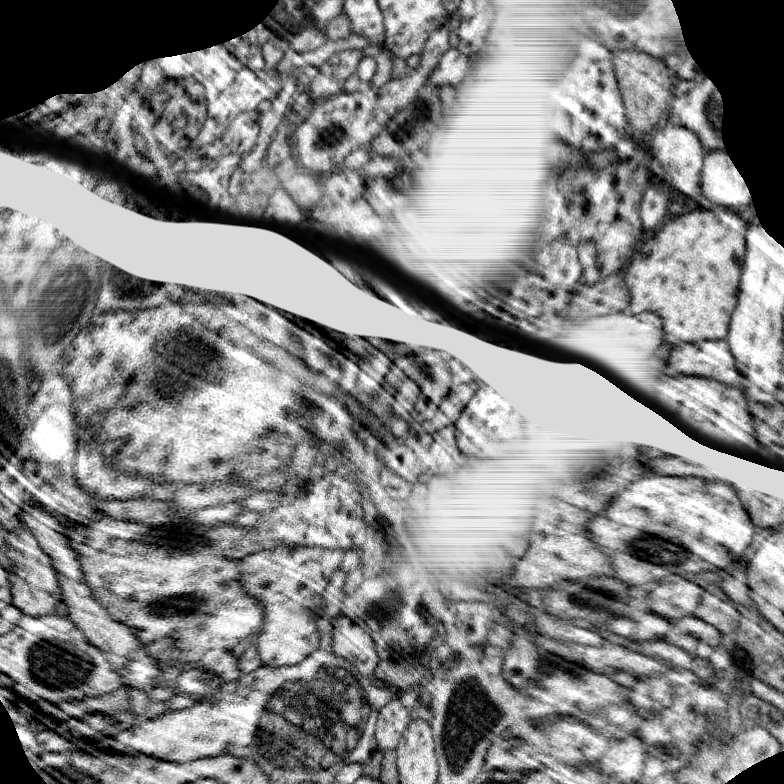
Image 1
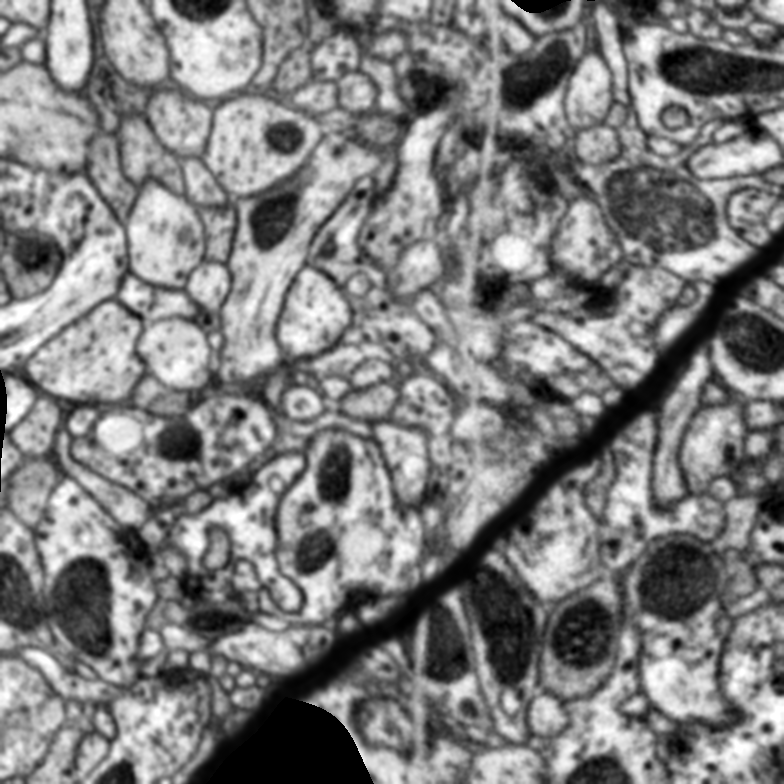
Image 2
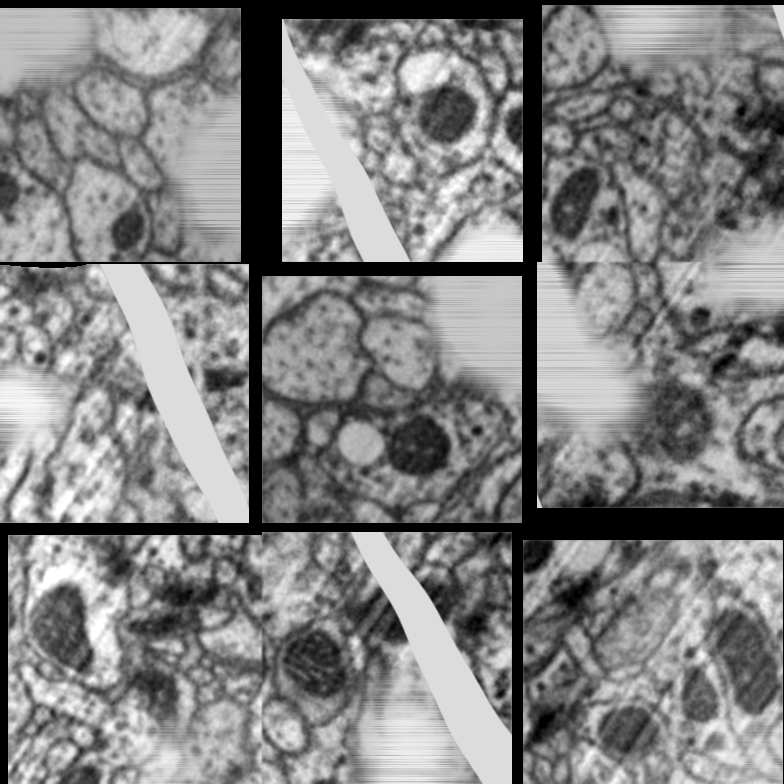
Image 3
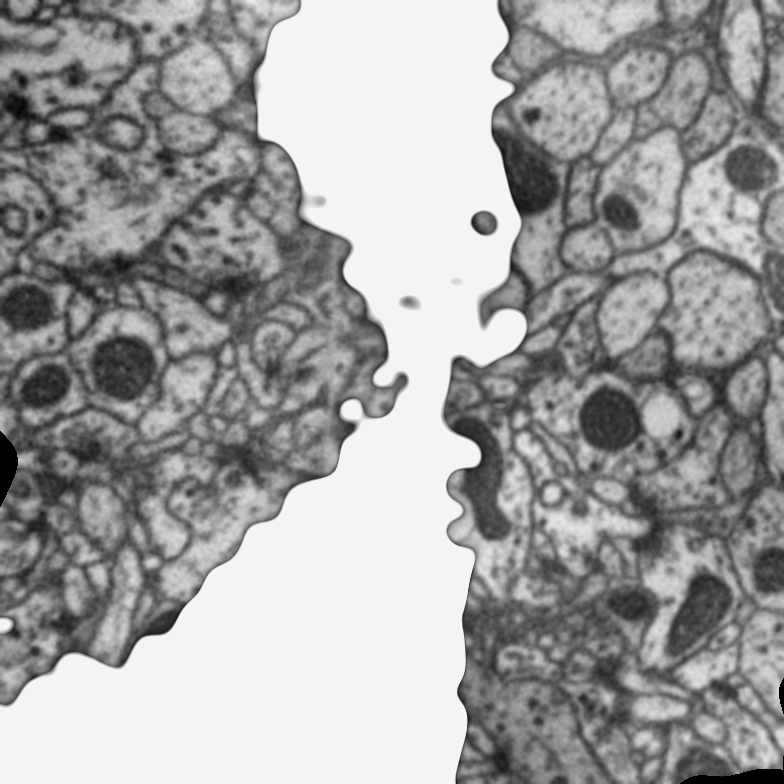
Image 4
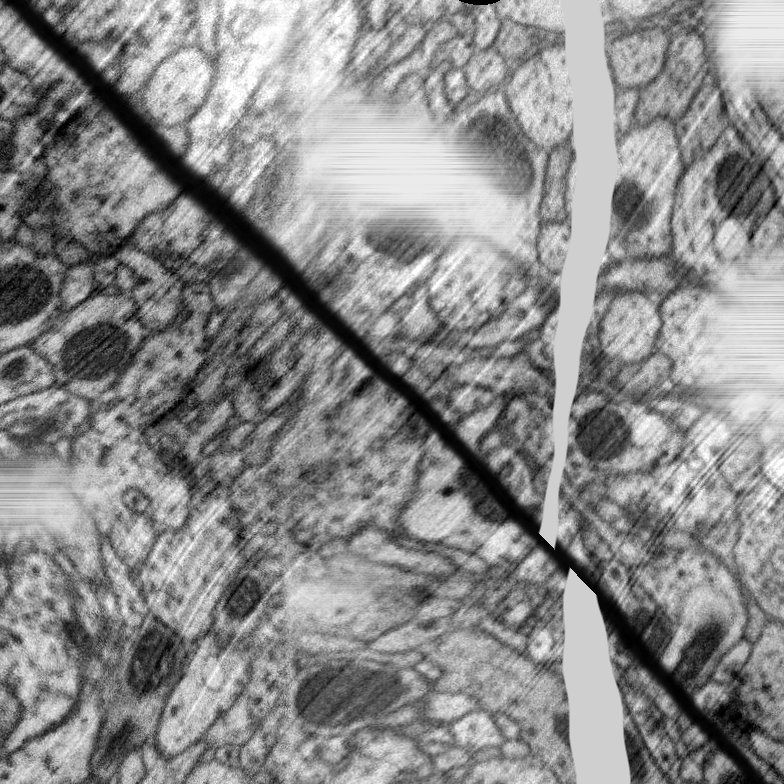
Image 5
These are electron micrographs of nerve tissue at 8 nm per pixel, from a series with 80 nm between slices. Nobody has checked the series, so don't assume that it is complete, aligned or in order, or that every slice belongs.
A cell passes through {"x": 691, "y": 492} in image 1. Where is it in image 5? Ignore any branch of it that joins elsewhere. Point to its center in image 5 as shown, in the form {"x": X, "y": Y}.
{"x": 546, "y": 97}

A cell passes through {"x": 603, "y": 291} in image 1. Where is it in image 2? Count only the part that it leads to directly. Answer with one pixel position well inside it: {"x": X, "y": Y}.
{"x": 149, "y": 396}

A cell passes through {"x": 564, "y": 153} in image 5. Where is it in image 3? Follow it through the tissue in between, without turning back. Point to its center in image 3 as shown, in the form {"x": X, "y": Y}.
{"x": 164, "y": 206}

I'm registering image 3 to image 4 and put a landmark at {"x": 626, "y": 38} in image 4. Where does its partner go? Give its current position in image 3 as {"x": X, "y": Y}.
{"x": 123, "y": 51}

